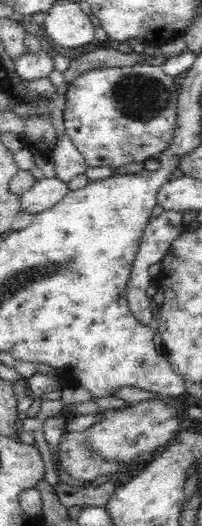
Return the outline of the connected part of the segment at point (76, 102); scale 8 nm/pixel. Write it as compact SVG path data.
M136 64L130 67L101 67L91 69L87 73L80 75L72 84L69 85L65 97L65 109L63 111L63 119L65 125L65 133L71 139L73 146L83 155L86 164L90 167L120 167L127 163L140 163L146 159L155 158L162 153L164 149L168 149L170 141L174 139L174 129L176 129L176 121L178 121L178 97L179 86L174 82L174 78L169 77L164 72L162 66L150 64Z

